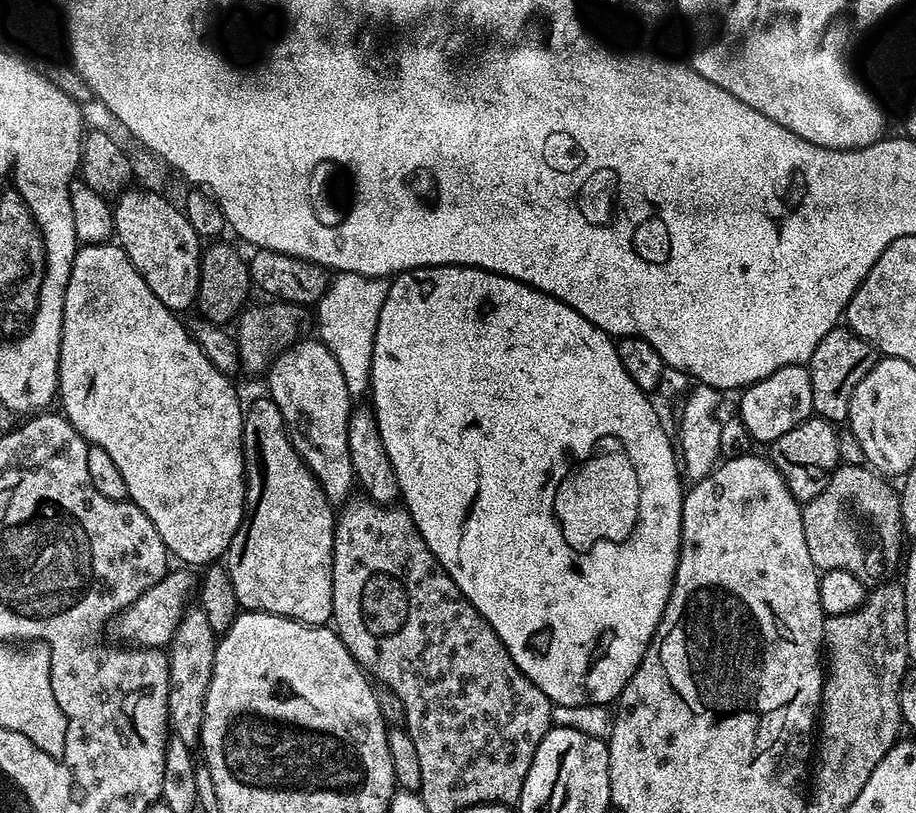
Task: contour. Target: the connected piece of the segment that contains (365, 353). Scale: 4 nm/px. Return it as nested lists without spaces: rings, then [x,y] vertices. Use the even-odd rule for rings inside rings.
[[[341,272],[333,275],[322,298],[314,306],[314,328],[317,328],[318,339],[334,354],[338,366],[342,366],[342,378],[346,378],[346,390],[354,398],[367,393],[372,374],[372,355],[374,354],[374,334],[378,330],[378,316],[382,314],[382,302],[386,302],[389,281],[378,276],[363,276],[353,272]]]

